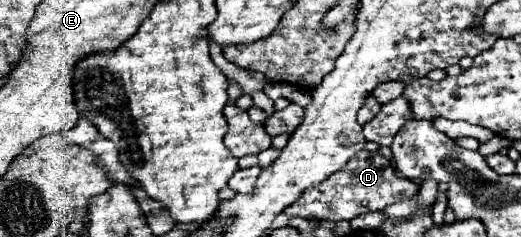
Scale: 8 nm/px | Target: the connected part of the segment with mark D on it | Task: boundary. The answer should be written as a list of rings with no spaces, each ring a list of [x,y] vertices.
[[[360,151],[348,161],[344,169],[332,173],[320,185],[306,189],[298,201],[294,201],[288,209],[284,209],[284,213],[292,217],[294,215],[316,217],[324,221],[342,221],[342,219],[350,221],[358,215],[382,211],[388,205],[410,199],[416,195],[416,191],[418,191],[418,183],[400,177],[392,167],[392,163],[384,159],[378,151]]]

